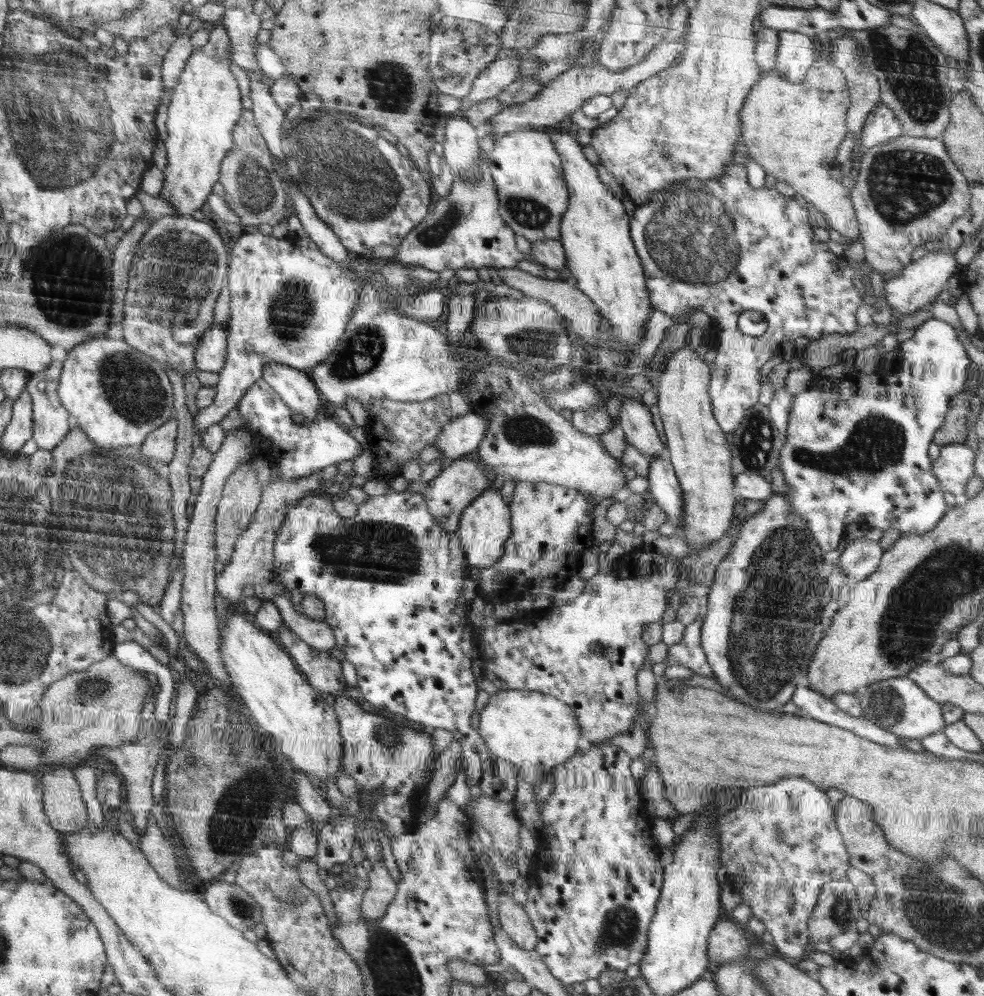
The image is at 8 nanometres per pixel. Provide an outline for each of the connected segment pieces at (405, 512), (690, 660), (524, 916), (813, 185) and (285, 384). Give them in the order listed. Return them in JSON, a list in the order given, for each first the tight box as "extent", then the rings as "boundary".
[{"extent":[273,489,518,802],"boundary":[[[393,489],[388,490],[384,496],[370,497],[367,502],[359,505],[357,517],[345,518],[338,516],[334,512],[332,500],[324,496],[313,493],[300,498],[296,505],[286,510],[286,520],[280,526],[280,532],[274,539],[273,546],[273,573],[280,577],[281,583],[285,585],[288,592],[291,590],[300,590],[304,594],[316,595],[320,601],[325,604],[324,622],[330,626],[334,640],[336,640],[336,648],[344,652],[345,657],[354,664],[357,674],[357,687],[360,694],[365,698],[366,702],[370,702],[374,707],[381,708],[385,713],[398,715],[406,720],[419,723],[425,729],[434,730],[436,728],[444,728],[454,735],[453,740],[457,740],[461,744],[462,761],[464,765],[464,773],[470,776],[469,786],[478,786],[482,790],[483,795],[493,798],[500,802],[513,802],[516,796],[516,784],[518,779],[518,770],[508,760],[492,756],[484,741],[479,736],[477,729],[470,728],[470,714],[474,712],[474,702],[476,702],[476,682],[474,682],[474,674],[472,674],[472,626],[466,620],[466,610],[468,610],[468,602],[462,598],[462,580],[466,576],[468,564],[464,558],[465,550],[460,550],[460,536],[450,534],[450,531],[442,528],[437,524],[436,518],[430,513],[429,506],[426,505],[425,498],[421,493],[396,492]]]},{"extent":[666,604,715,679],"boundary":[[[704,604],[701,606],[700,616],[698,616],[696,622],[685,626],[682,640],[669,647],[666,660],[669,660],[672,665],[683,664],[686,668],[690,668],[694,674],[715,679],[714,673],[706,660],[704,649],[701,647],[701,630],[706,614],[707,605]]]},{"extent":[498,890,536,950],"boundary":[[[504,890],[500,895],[498,904],[498,922],[509,934],[510,938],[526,950],[534,950],[536,934],[532,922],[528,922],[528,914],[522,910],[520,903],[516,904]]]},{"extent":[741,61,859,244],"boundary":[[[830,61],[820,68],[811,67],[803,82],[792,84],[774,71],[762,77],[748,93],[744,101],[741,117],[741,144],[748,148],[749,160],[760,164],[765,174],[787,182],[806,202],[812,204],[829,222],[829,228],[840,232],[846,238],[845,244],[859,238],[859,224],[849,195],[850,189],[842,185],[839,178],[832,175],[832,164],[837,157],[838,147],[844,142],[847,110],[851,94],[844,74]]]},{"extent":[261,362,324,423],"boundary":[[[269,362],[261,375],[293,410],[294,414],[302,414],[304,423],[312,422],[321,417],[319,406],[324,399],[314,384],[310,372],[292,368],[291,365]]]}]

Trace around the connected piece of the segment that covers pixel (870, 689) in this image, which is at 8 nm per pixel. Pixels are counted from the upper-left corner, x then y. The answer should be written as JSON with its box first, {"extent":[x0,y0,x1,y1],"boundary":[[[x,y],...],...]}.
{"extent":[858,676,945,739],"boundary":[[[900,676],[869,684],[858,692],[864,717],[903,739],[924,738],[945,728],[942,707],[932,700],[910,677]]]}

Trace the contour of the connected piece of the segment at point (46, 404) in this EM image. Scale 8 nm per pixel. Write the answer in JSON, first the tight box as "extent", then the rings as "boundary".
{"extent":[26,356,73,451],"boundary":[[[53,356],[52,364],[42,372],[32,373],[27,382],[26,391],[32,397],[33,412],[33,435],[39,449],[51,451],[73,427],[72,417],[62,406],[61,400],[57,397],[57,386],[59,385],[62,361],[64,356]]]}

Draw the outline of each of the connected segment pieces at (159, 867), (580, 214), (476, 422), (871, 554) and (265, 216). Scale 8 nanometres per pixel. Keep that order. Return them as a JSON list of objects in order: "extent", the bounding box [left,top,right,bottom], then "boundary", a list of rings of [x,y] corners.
[{"extent":[140,814,180,888],"boundary":[[[150,814],[145,833],[140,836],[141,851],[148,858],[158,874],[174,888],[180,888],[179,871],[176,857],[171,842],[166,839],[164,832],[158,827],[156,818]]]},{"extent":[552,126,652,347],"boundary":[[[558,126],[558,131],[552,134],[554,144],[558,144],[558,152],[562,152],[561,160],[566,160],[566,184],[570,184],[569,205],[570,212],[566,211],[561,220],[561,243],[564,245],[565,256],[567,258],[566,268],[572,274],[571,281],[577,290],[586,293],[586,296],[598,307],[600,316],[611,322],[611,329],[614,336],[621,341],[628,341],[635,347],[640,340],[640,326],[646,326],[652,312],[646,289],[646,275],[640,257],[635,251],[632,238],[630,238],[630,228],[628,228],[628,216],[624,212],[624,206],[620,199],[614,198],[610,190],[598,180],[598,172],[592,162],[586,160],[582,146],[570,136],[568,130],[562,130]]]},{"extent":[435,412,490,466],"boundary":[[[472,412],[451,420],[435,442],[435,447],[444,452],[444,457],[440,458],[442,466],[474,454],[485,438],[489,422],[490,419]]]},{"extent":[838,537,884,582],"boundary":[[[859,537],[848,541],[838,565],[852,582],[860,582],[878,568],[884,552],[878,540]]]},{"extent":[220,109,286,233],"boundary":[[[246,109],[233,130],[234,147],[221,164],[220,181],[225,186],[228,208],[240,218],[241,226],[235,233],[249,232],[260,224],[274,226],[284,220],[286,214],[286,196],[280,174],[274,170],[272,156],[266,148],[265,138],[257,127],[256,118],[250,109]]]}]

